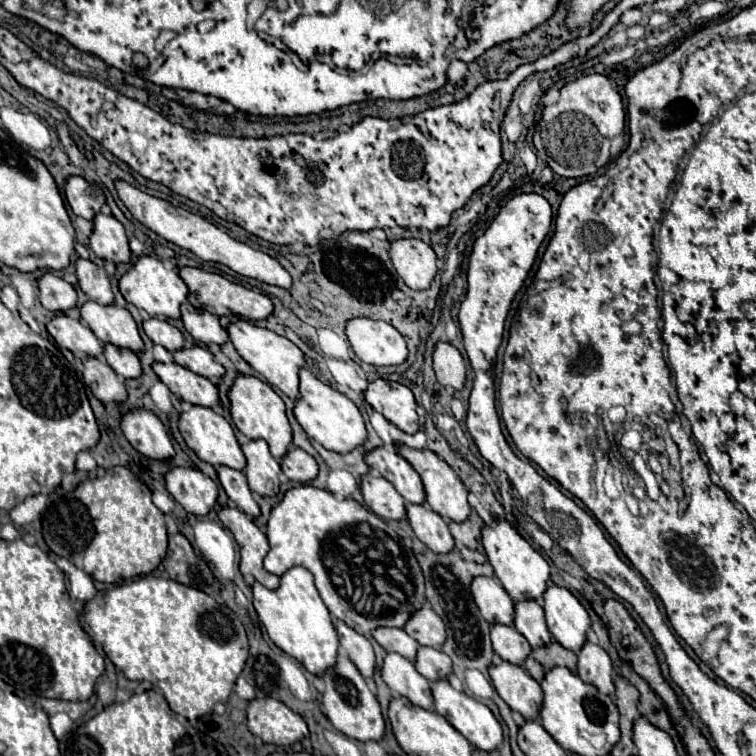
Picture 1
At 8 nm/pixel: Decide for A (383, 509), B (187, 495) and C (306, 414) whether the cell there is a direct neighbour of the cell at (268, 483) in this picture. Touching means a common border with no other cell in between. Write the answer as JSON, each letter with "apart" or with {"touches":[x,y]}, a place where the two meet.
{"A":"apart","B":"apart","C":"apart"}

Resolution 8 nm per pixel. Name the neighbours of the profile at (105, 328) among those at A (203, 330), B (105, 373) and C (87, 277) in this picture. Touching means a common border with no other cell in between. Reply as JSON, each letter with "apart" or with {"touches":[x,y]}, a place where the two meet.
{"A":"apart","B":"apart","C":{"touches":[99,302]}}

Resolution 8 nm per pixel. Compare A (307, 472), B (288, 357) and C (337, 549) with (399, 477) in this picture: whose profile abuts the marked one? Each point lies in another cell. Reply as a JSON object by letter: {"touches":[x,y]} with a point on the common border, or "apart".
{"A":"apart","B":"apart","C":"apart"}

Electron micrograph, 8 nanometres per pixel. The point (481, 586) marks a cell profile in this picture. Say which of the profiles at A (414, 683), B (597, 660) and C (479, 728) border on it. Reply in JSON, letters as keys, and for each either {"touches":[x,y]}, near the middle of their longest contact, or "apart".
{"A":"apart","B":"apart","C":"apart"}

